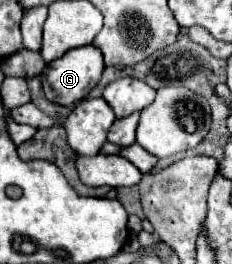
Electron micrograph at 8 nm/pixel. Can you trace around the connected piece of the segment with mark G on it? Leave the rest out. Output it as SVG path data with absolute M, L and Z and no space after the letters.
M76 47L62 55L62 59L54 59L54 63L46 65L42 73L42 79L48 81L48 85L44 85L46 99L58 105L78 103L96 87L102 71L104 59L98 47Z

